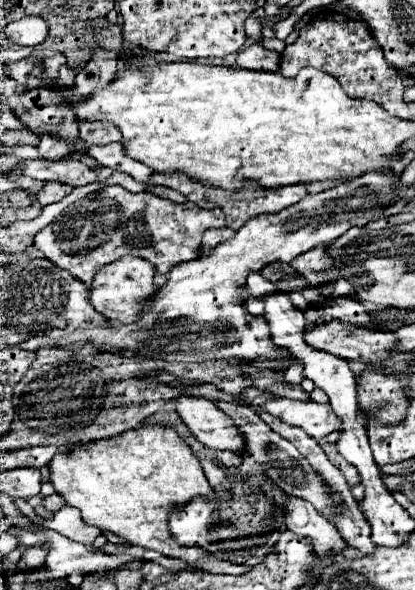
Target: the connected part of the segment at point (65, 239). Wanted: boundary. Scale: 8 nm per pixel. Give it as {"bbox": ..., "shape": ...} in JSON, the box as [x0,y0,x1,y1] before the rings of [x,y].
{"bbox":[35,185,225,285],"shape":[[[111,185],[105,189],[99,189],[95,193],[89,193],[81,201],[69,205],[63,209],[63,213],[49,223],[45,229],[41,229],[35,235],[35,247],[57,267],[67,269],[73,273],[73,277],[81,279],[85,285],[91,283],[95,273],[106,265],[124,257],[133,255],[147,259],[149,263],[155,265],[155,285],[163,285],[165,275],[173,263],[181,261],[191,261],[199,257],[199,247],[201,247],[201,235],[209,227],[223,227],[225,225],[225,215],[219,207],[213,209],[203,209],[197,203],[173,203],[165,197],[157,197],[153,193],[131,193],[119,185]]]}

